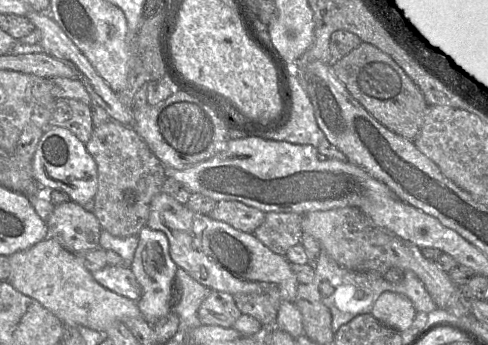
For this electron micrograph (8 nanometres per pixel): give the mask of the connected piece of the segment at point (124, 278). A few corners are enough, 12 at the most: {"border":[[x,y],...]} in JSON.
{"border":[[127,266],[91,272],[105,288],[138,301],[142,287]]}

